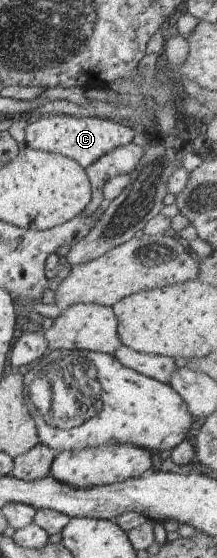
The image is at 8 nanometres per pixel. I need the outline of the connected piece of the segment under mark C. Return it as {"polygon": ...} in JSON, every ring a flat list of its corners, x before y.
{"polygon":[[36,115,29,118,24,128,24,146,37,151,55,153,75,161,81,168,87,168,108,152,131,143,137,129,110,119,76,118,73,116]]}

